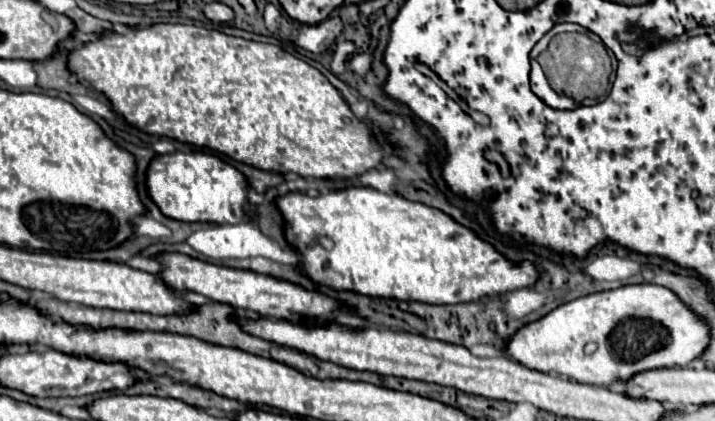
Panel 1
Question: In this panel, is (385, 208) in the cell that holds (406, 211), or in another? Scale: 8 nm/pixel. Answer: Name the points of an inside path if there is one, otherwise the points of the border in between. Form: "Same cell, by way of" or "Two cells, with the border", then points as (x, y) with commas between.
Same cell, by way of (394, 214)

